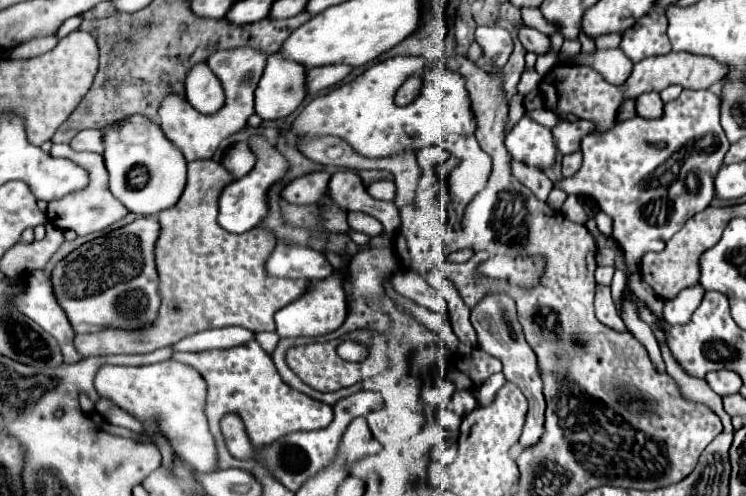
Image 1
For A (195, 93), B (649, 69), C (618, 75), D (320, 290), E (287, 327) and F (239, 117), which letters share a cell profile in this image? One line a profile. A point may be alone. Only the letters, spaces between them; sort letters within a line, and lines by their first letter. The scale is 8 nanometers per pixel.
A
B
C
D E
F

